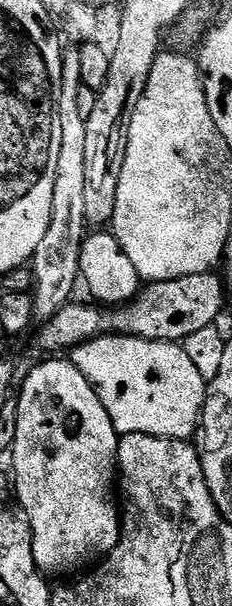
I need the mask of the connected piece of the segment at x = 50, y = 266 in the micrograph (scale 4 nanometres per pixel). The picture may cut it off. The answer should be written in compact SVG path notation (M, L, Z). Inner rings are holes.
M79 48L64 49L62 63L62 87L56 102L58 123L62 131L62 143L58 147L58 171L54 171L54 203L50 207L50 227L38 251L30 262L34 288L31 290L36 321L43 323L54 319L62 307L72 300L72 292L81 284L80 260L82 243L90 232L85 210L85 140L86 121L82 108L82 70Z

